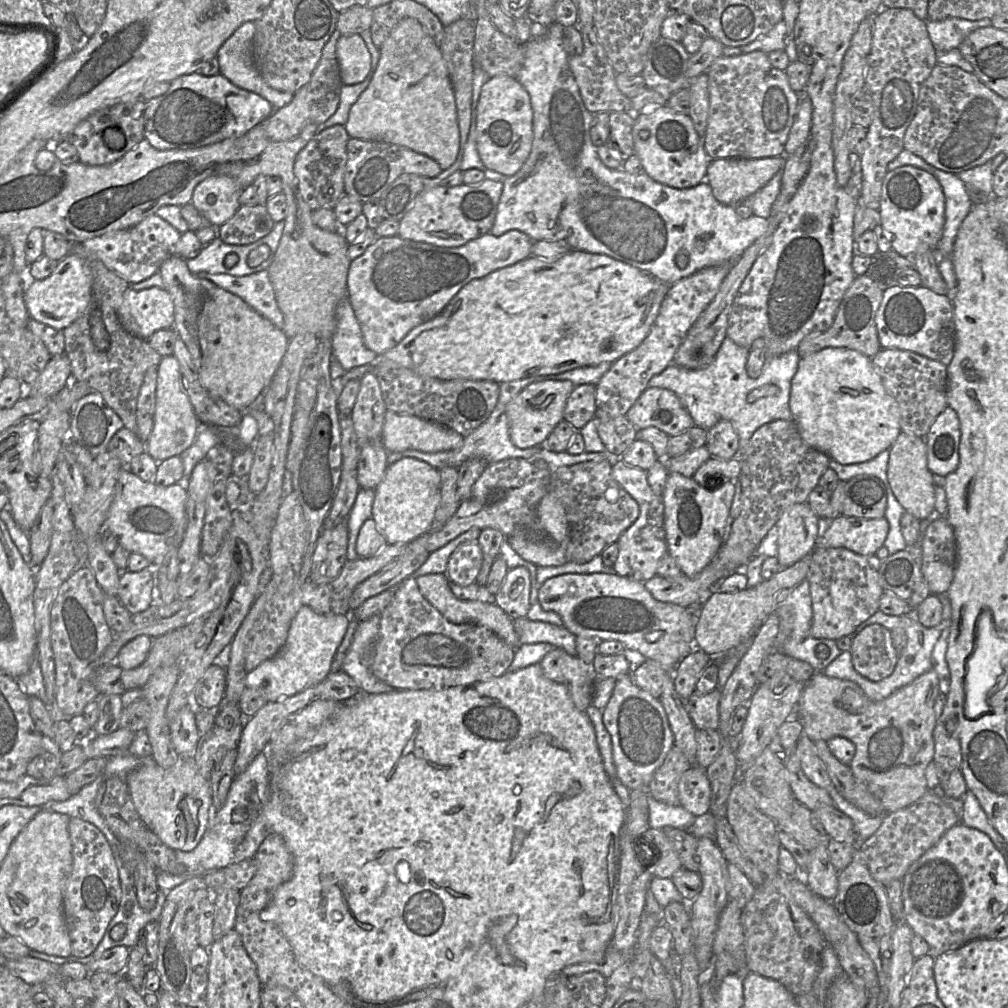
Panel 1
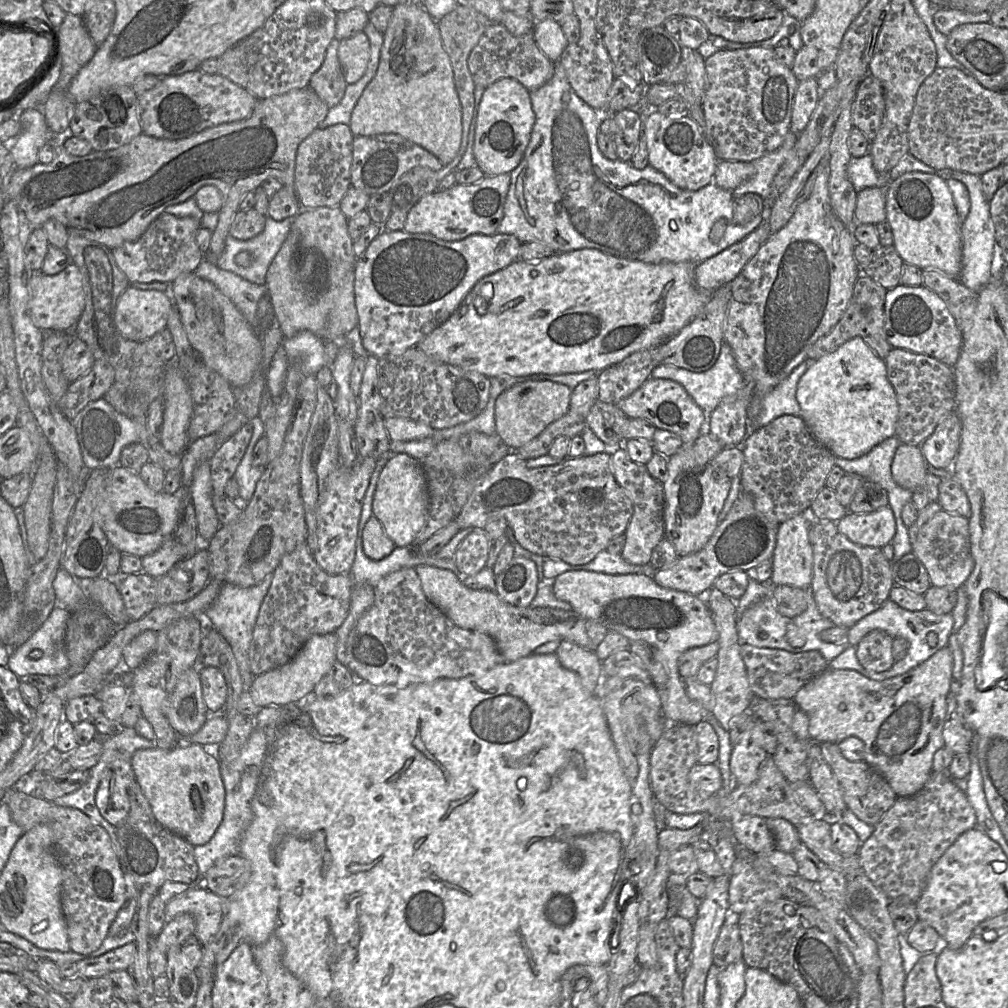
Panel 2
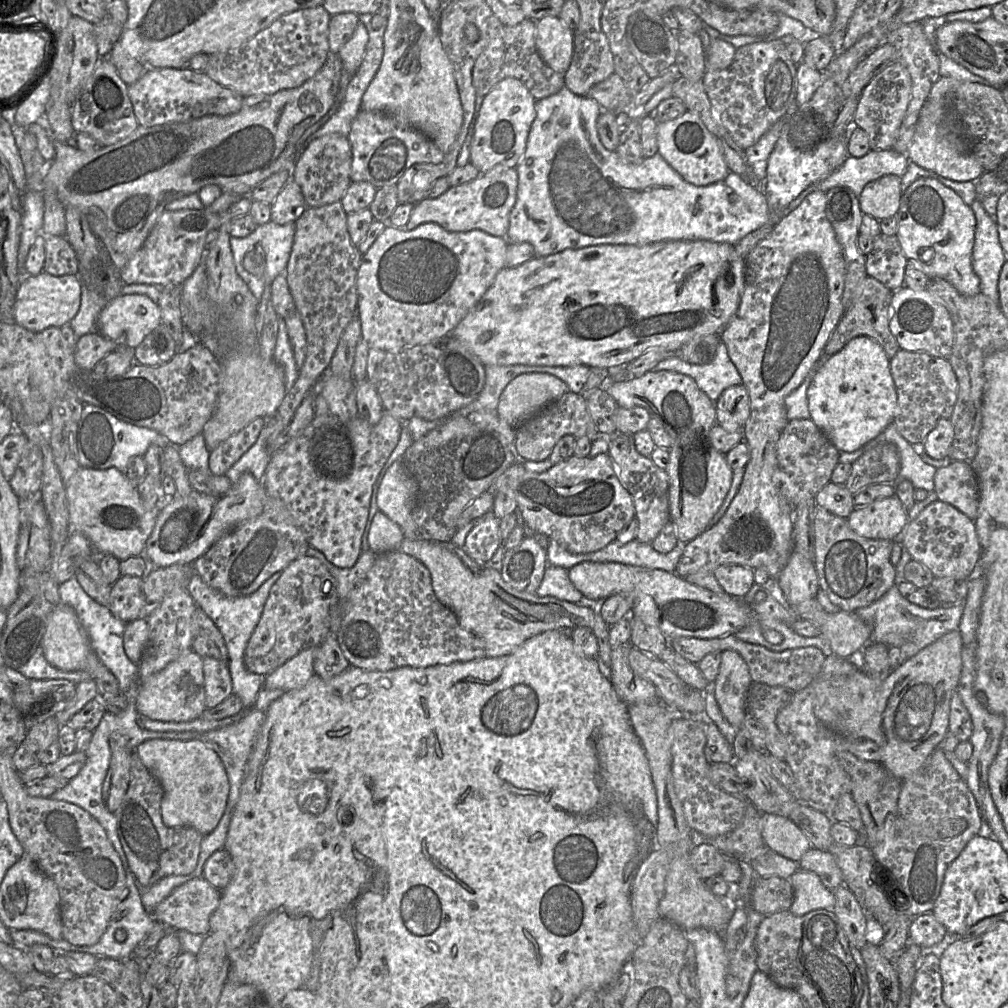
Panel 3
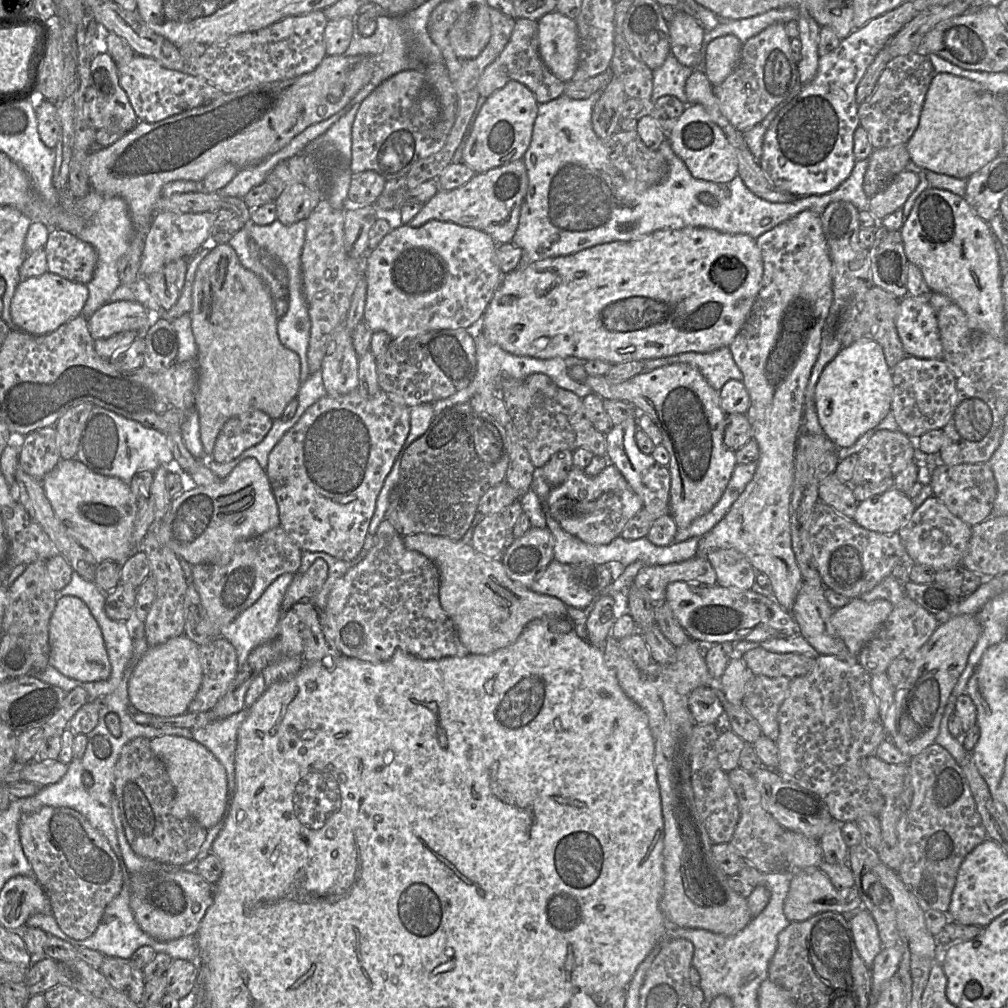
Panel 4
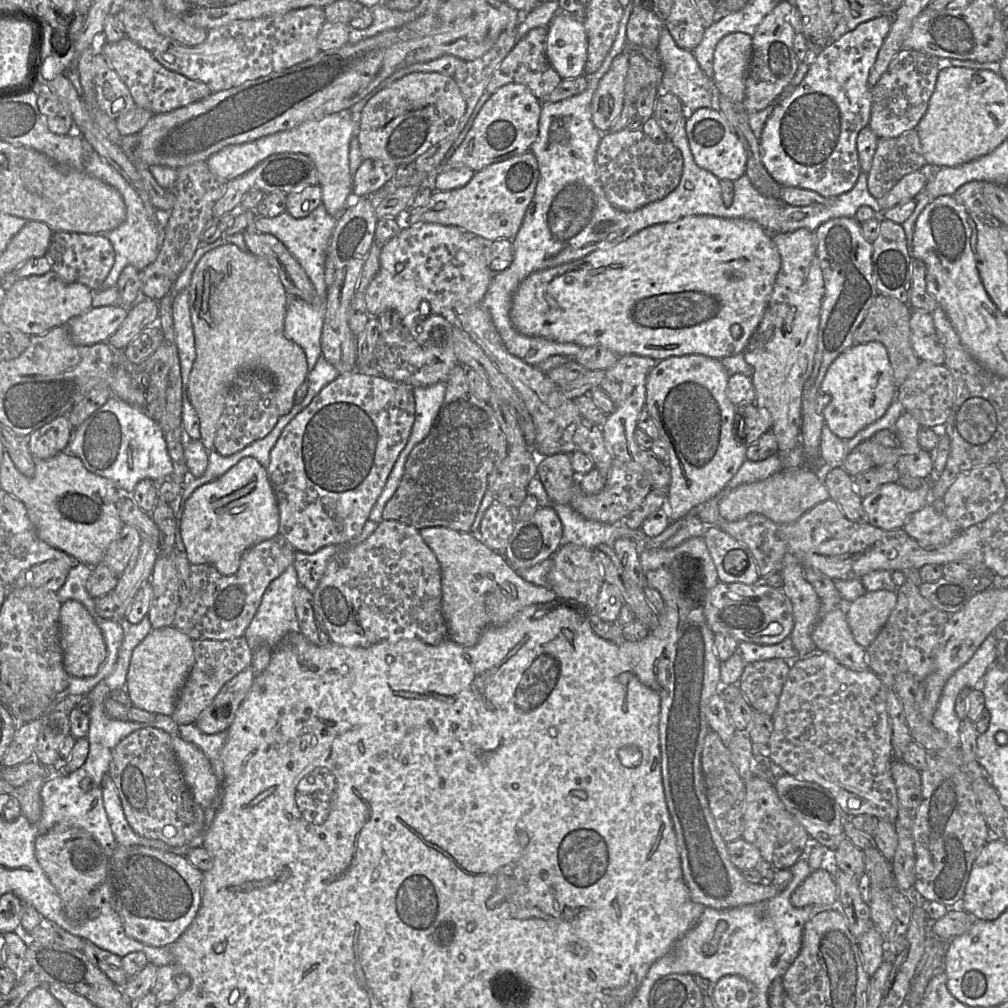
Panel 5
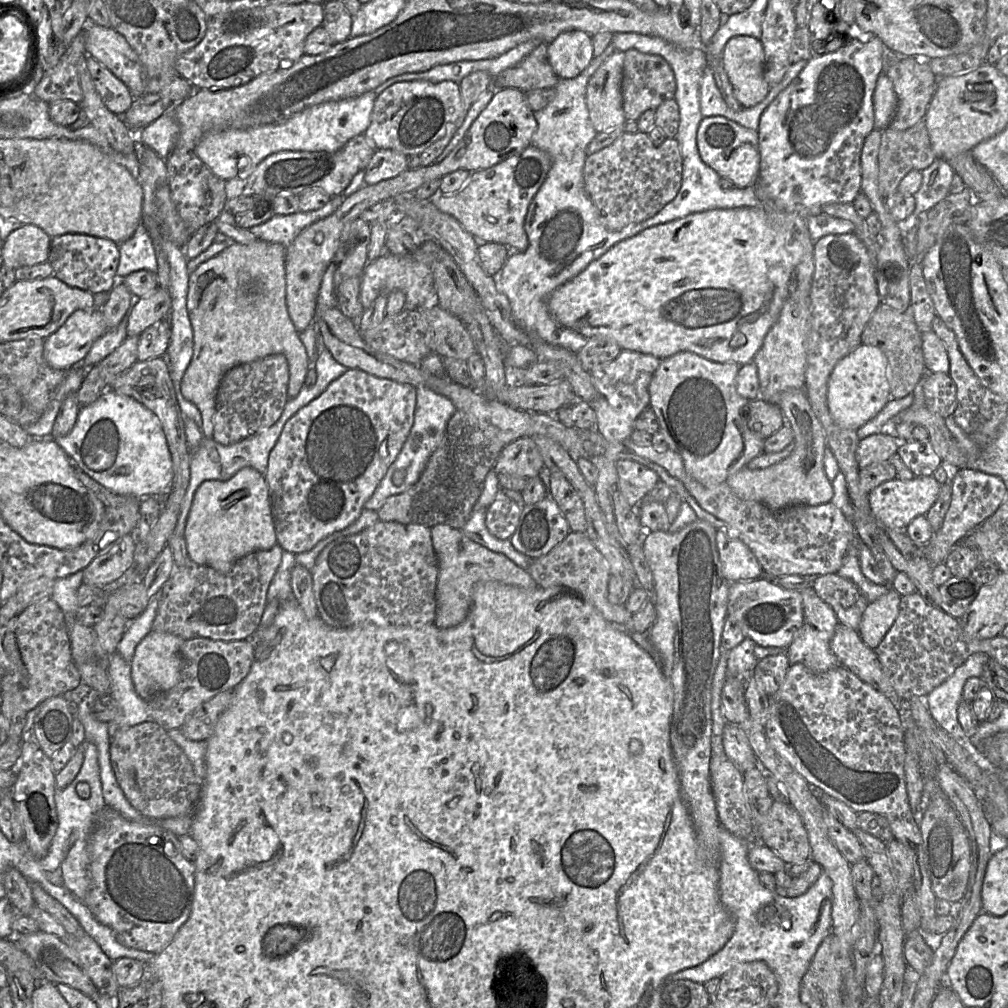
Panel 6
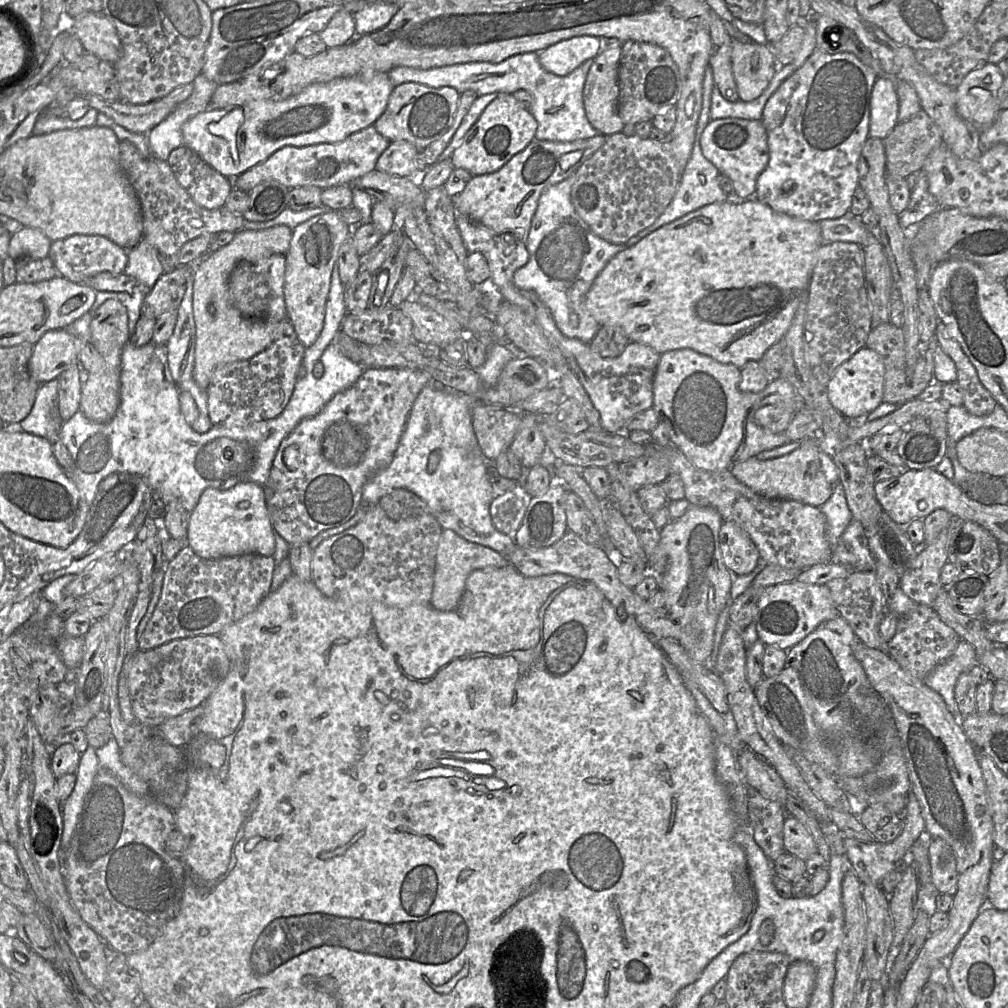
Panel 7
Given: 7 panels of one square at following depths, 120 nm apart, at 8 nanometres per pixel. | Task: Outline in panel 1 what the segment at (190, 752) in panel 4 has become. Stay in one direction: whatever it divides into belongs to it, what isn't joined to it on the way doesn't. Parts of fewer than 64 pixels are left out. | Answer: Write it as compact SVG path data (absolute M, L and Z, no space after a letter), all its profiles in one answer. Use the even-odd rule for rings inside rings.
M192 757L183 758L172 767L164 769L149 764L133 771L126 777L135 809L144 825L155 833L160 840L174 851L193 851L204 837L209 827L209 810L213 806L211 786L198 771Z

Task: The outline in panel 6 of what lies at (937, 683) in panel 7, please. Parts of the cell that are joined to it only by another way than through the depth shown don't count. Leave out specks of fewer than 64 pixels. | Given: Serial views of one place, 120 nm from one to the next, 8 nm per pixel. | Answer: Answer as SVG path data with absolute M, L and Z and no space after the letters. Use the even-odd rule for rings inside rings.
M983 652L970 655L949 678L925 697L934 720L956 741L965 742L967 737L958 719L958 706L963 699L965 682L970 677L982 677L989 658Z

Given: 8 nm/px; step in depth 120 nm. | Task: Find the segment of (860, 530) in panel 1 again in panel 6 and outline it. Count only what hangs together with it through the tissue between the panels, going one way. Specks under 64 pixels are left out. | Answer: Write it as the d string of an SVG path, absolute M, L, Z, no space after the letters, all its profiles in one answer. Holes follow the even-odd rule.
M916 476L911 480L898 478L885 481L869 493L869 503L876 520L892 529L905 530L917 516L925 515L937 500L941 484L930 476Z

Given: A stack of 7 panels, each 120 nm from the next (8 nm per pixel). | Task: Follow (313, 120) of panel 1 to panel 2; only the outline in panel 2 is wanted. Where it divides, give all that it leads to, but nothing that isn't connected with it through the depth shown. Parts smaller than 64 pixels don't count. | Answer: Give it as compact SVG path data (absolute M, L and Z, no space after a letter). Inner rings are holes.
M332 39L326 50L322 65L312 75L308 85L326 103L329 109L342 100L347 86L338 59L339 44L339 40Z

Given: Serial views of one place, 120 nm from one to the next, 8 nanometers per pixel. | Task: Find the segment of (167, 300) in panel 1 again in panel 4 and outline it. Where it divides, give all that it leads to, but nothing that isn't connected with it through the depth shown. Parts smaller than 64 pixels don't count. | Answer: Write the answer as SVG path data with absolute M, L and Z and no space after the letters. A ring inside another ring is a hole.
M121 300L105 303L87 319L87 324L92 337L102 339L124 331L135 331L142 335L152 318L142 304Z

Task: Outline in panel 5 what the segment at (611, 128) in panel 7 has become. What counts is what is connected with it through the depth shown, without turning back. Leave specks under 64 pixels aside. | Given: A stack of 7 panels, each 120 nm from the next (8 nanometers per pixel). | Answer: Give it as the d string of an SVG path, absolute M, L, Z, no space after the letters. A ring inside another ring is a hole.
M623 51L613 59L592 97L592 122L603 134L609 132L625 104L628 57L629 52Z

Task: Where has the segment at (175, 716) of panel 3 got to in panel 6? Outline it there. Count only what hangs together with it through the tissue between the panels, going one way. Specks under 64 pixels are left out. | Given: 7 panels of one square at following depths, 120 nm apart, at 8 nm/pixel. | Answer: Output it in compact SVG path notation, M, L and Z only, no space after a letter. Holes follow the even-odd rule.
M150 631L137 645L131 660L131 678L136 693L143 700L173 688L180 677L181 647L184 639L174 634Z

